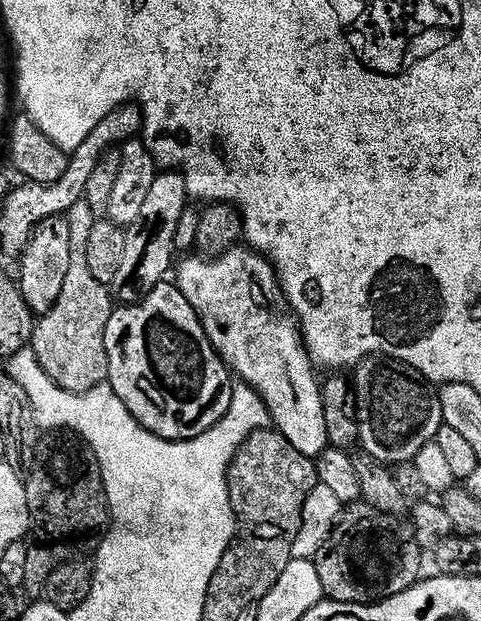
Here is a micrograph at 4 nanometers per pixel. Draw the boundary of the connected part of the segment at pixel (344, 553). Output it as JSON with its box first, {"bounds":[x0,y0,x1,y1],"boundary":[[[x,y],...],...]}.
{"bounds":[314,501,424,603],"boundary":[[[364,501],[349,504],[330,534],[330,540],[322,546],[314,559],[316,573],[320,573],[323,596],[336,603],[380,603],[383,599],[391,599],[404,593],[419,582],[418,566],[422,563],[424,551],[418,546],[413,530],[407,524],[405,527],[402,522],[399,516],[380,513]]]}

